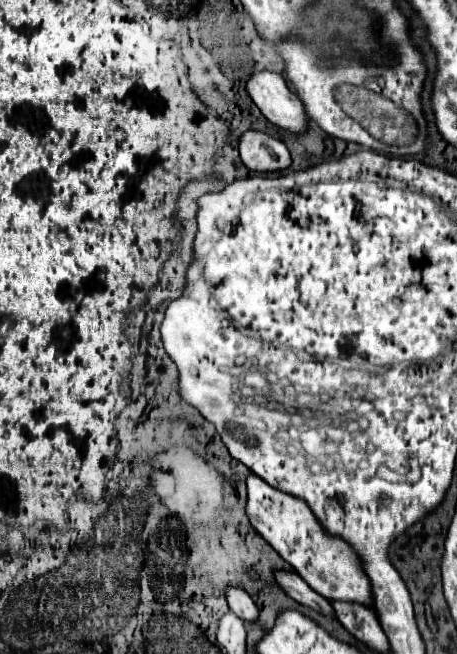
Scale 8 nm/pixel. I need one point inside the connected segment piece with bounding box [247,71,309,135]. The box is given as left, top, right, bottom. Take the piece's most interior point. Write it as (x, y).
(279, 104)

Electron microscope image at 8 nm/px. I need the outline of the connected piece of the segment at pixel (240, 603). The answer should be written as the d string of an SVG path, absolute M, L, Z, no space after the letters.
M227 589L227 601L229 609L243 621L257 621L259 609L253 603L253 599L243 589Z

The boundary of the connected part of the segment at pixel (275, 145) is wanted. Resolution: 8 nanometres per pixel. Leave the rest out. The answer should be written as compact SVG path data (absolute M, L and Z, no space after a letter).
M261 131L243 133L239 151L245 167L255 173L283 171L291 165L291 155L287 147L279 139L273 139Z

